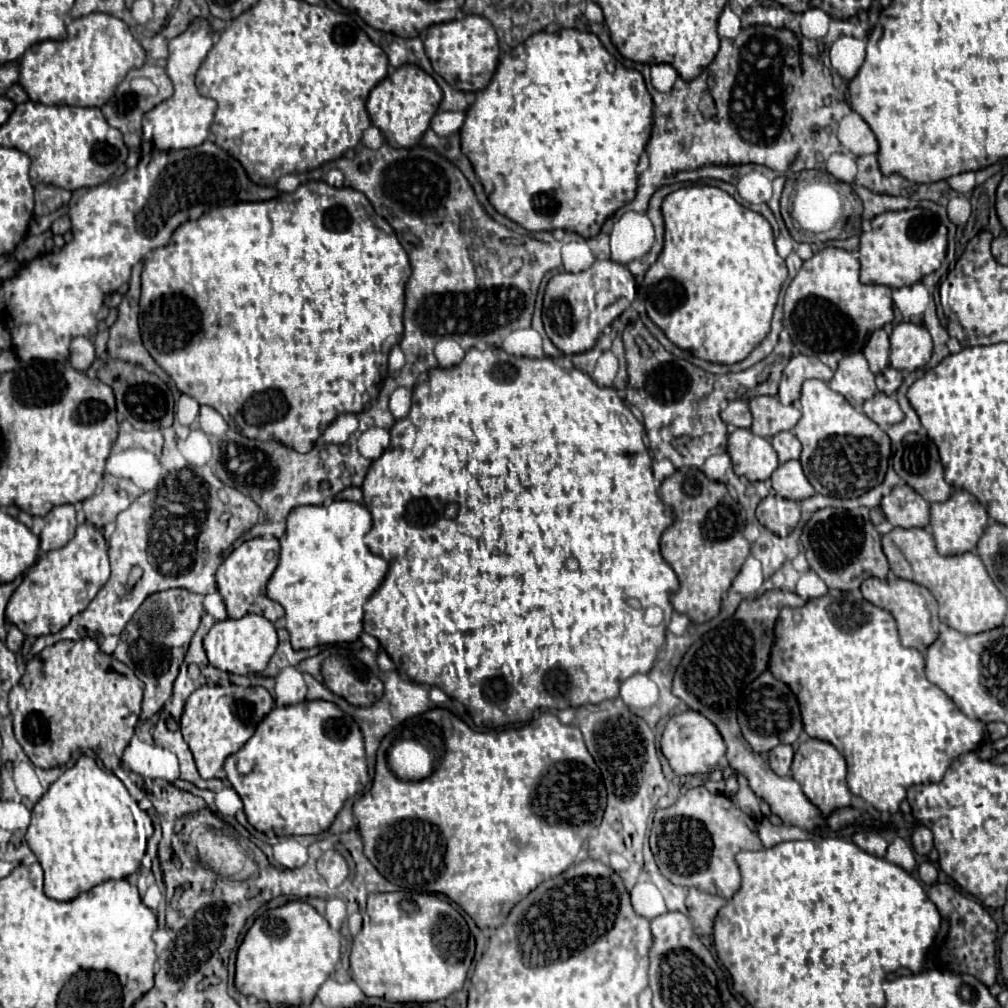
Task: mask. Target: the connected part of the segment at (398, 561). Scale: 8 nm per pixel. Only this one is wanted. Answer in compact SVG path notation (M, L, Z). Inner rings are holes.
M471 348L465 358L461 360L461 364L457 364L455 368L435 368L435 370L429 370L429 380L427 382L421 382L415 390L413 390L413 406L411 406L411 412L407 418L403 420L397 420L391 428L391 446L383 452L383 456L379 460L375 460L365 476L365 482L363 482L363 498L365 498L365 506L367 510L371 512L373 516L373 528L371 532L365 536L365 542L369 546L369 550L373 554L379 554L383 556L387 562L389 562L389 572L383 580L383 584L379 586L379 590L369 598L369 602L365 604L365 620L363 620L363 628L367 634L375 636L383 650L391 656L391 660L395 662L397 670L407 674L411 680L419 682L419 684L427 684L427 686L439 686L447 696L459 700L465 704L467 712L471 714L473 722L477 726L505 726L505 724L521 724L521 722L527 722L531 720L531 714L533 710L537 708L553 708L553 710L561 710L561 708L567 708L567 706L573 706L573 708L579 708L579 706L585 706L585 704L599 704L603 700L613 700L619 696L619 686L623 684L623 680L627 680L629 676L633 674L645 674L651 670L655 658L657 658L657 652L661 648L661 644L665 642L665 628L669 624L669 618L673 614L673 606L671 606L671 594L675 594L679 590L679 580L673 572L673 568L663 560L661 552L659 552L659 540L661 540L661 534L665 528L671 526L673 522L673 510L669 506L665 506L661 500L659 500L659 482L653 478L651 474L651 458L649 458L649 452L647 452L647 446L643 444L643 424L633 416L633 412L625 406L625 402L619 398L617 390L615 388L603 388L603 386L597 386L591 376L587 376L585 372L577 370L577 368L571 368L571 370L565 370L565 368L559 368L551 358L519 358L519 356L511 356L499 348L487 348L487 350L477 350L477 348ZM407 428L415 428L417 430L417 438L413 444L409 446L401 446L401 434L407 430ZM447 502L457 502L461 506L461 512L455 520L447 520L443 516L443 508Z

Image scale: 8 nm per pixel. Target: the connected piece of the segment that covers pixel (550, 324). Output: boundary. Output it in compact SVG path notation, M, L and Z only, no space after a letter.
M595 260L591 268L569 274L555 274L543 298L543 324L551 342L567 356L587 352L595 346L599 334L619 318L635 298L635 278L627 266L613 260Z

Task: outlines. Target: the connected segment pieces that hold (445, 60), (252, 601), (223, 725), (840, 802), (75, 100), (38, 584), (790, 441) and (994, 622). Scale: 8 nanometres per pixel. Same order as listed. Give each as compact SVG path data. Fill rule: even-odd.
M465 16L461 20L435 24L427 30L425 52L433 64L433 70L445 78L445 82L461 92L483 90L499 60L499 42L493 24L483 16Z
M253 538L235 548L217 570L217 590L225 600L229 618L243 618L245 614L261 614L275 622L283 618L285 610L267 598L265 586L279 562L279 540L277 538Z
M203 686L195 690L183 710L181 732L189 744L201 778L215 778L227 756L235 754L255 732L259 722L273 710L275 702L263 686Z
M807 738L805 742L801 742L795 750L795 760L793 760L793 766L791 766L791 774L801 784L805 796L825 816L831 814L837 808L851 806L851 792L849 792L847 782L845 782L845 774L847 774L845 758L837 752L837 748L833 744L817 740L817 738Z
M89 14L83 18L77 18L69 24L65 40L47 40L39 42L33 48L29 48L19 64L19 84L29 94L33 102L41 104L67 104L67 106L97 106L101 108L113 94L119 82L127 76L131 68L141 68L145 64L147 52L143 52L143 46L133 38L131 28L109 14Z
M79 524L75 538L67 546L41 554L37 564L29 568L5 608L5 620L17 626L25 636L37 638L43 634L55 634L65 628L75 614L83 612L89 606L89 602L107 580L107 542L95 526Z
M779 432L773 436L773 448L779 454L779 462L785 464L787 460L799 460L801 444L793 432Z
M893 528L883 536L883 552L889 560L891 572L897 578L925 586L939 602L939 618L949 628L961 634L979 634L1003 624L1007 616L1007 600L995 588L981 558L975 552L961 556L941 556L935 550L935 540L925 528Z

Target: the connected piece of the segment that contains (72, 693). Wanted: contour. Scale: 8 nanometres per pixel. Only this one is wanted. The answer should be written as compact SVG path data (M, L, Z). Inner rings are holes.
M83 638L61 640L31 658L21 682L9 692L9 710L13 716L15 738L35 766L63 766L77 748L91 748L103 760L107 770L115 770L121 766L123 750L135 732L141 714L141 700L143 682L123 662L115 660L115 656L105 654L93 638Z

